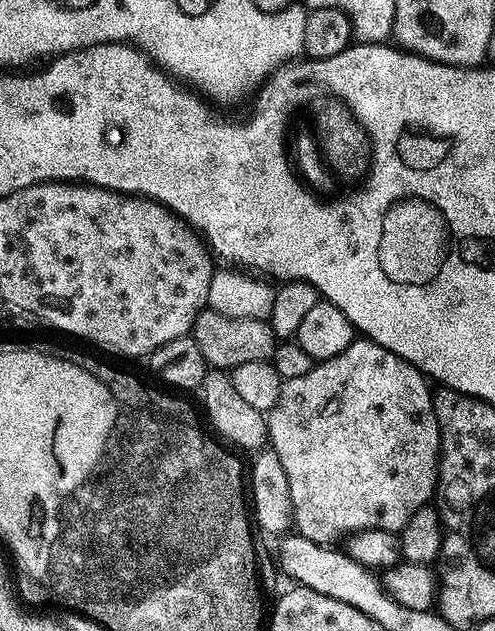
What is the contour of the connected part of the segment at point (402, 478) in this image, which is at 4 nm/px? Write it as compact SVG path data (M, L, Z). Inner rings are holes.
M356 339L344 351L340 351L340 355L315 363L312 371L308 371L308 375L300 375L300 379L283 381L282 390L266 418L266 431L269 448L280 459L284 475L288 475L288 491L292 495L294 508L294 525L301 536L322 543L325 542L325 537L334 537L337 533L345 534L347 531L360 529L387 529L389 533L398 533L406 526L408 519L412 519L416 510L427 508L429 501L426 500L429 497L433 498L436 493L440 452L438 420L434 414L432 389L429 387L431 388L427 378L415 365L409 365L392 351L365 339Z

